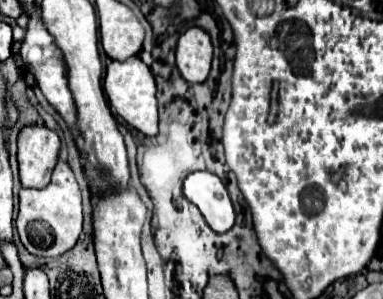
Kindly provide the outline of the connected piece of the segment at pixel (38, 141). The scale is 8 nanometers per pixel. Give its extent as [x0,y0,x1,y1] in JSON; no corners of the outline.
[17,125,59,189]

